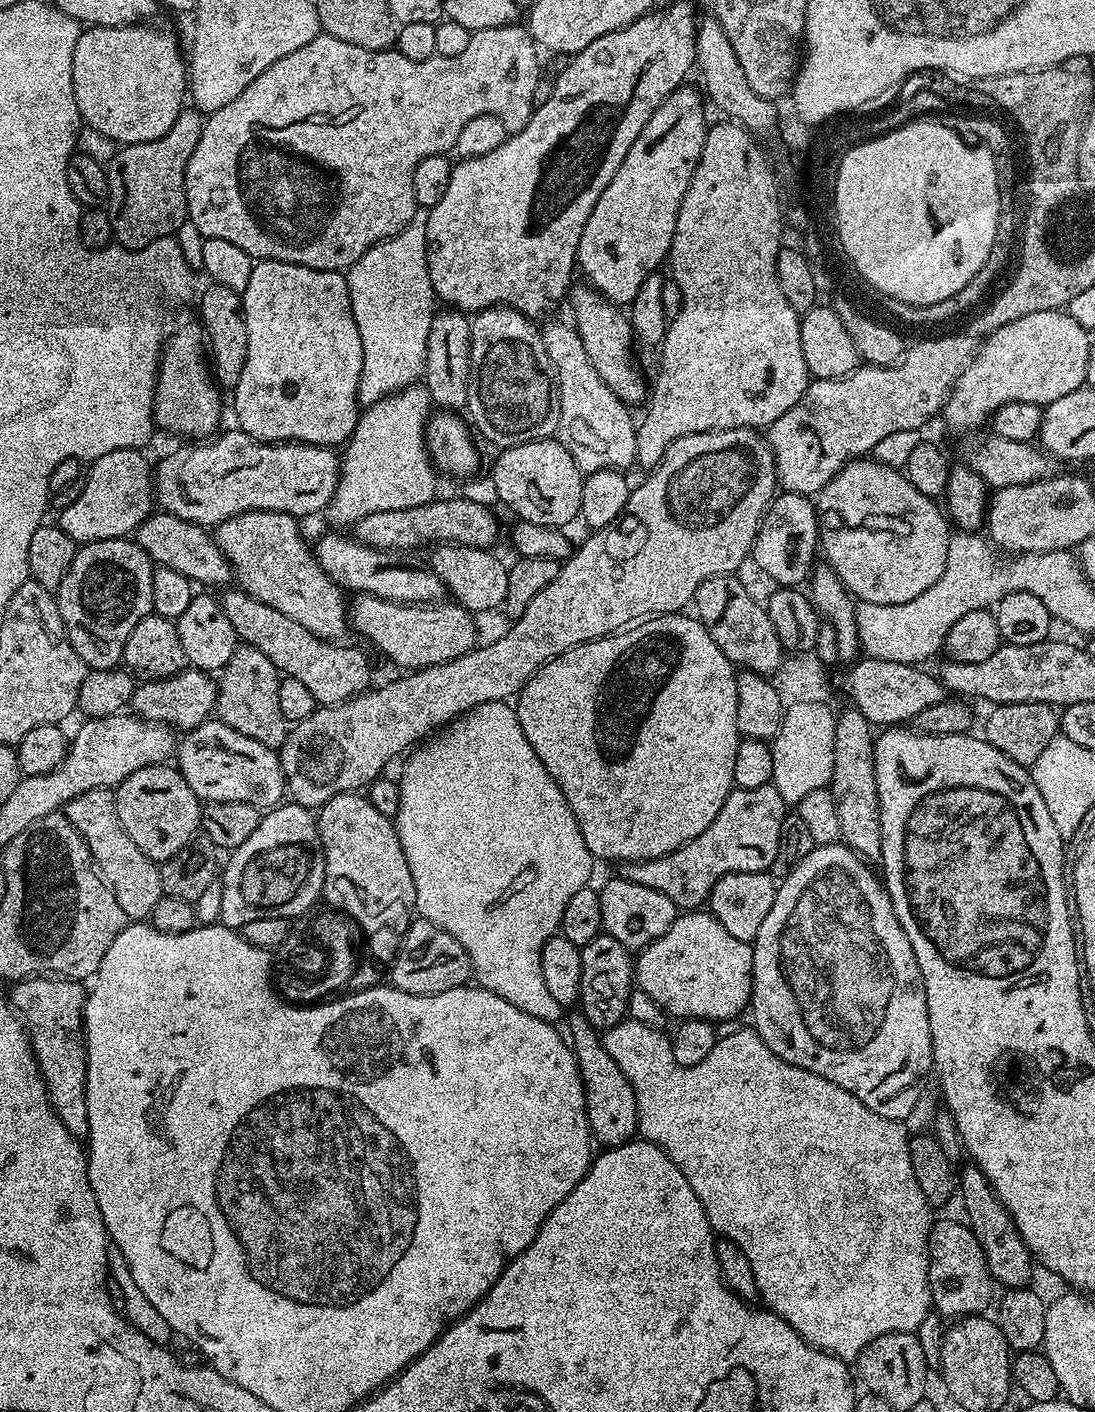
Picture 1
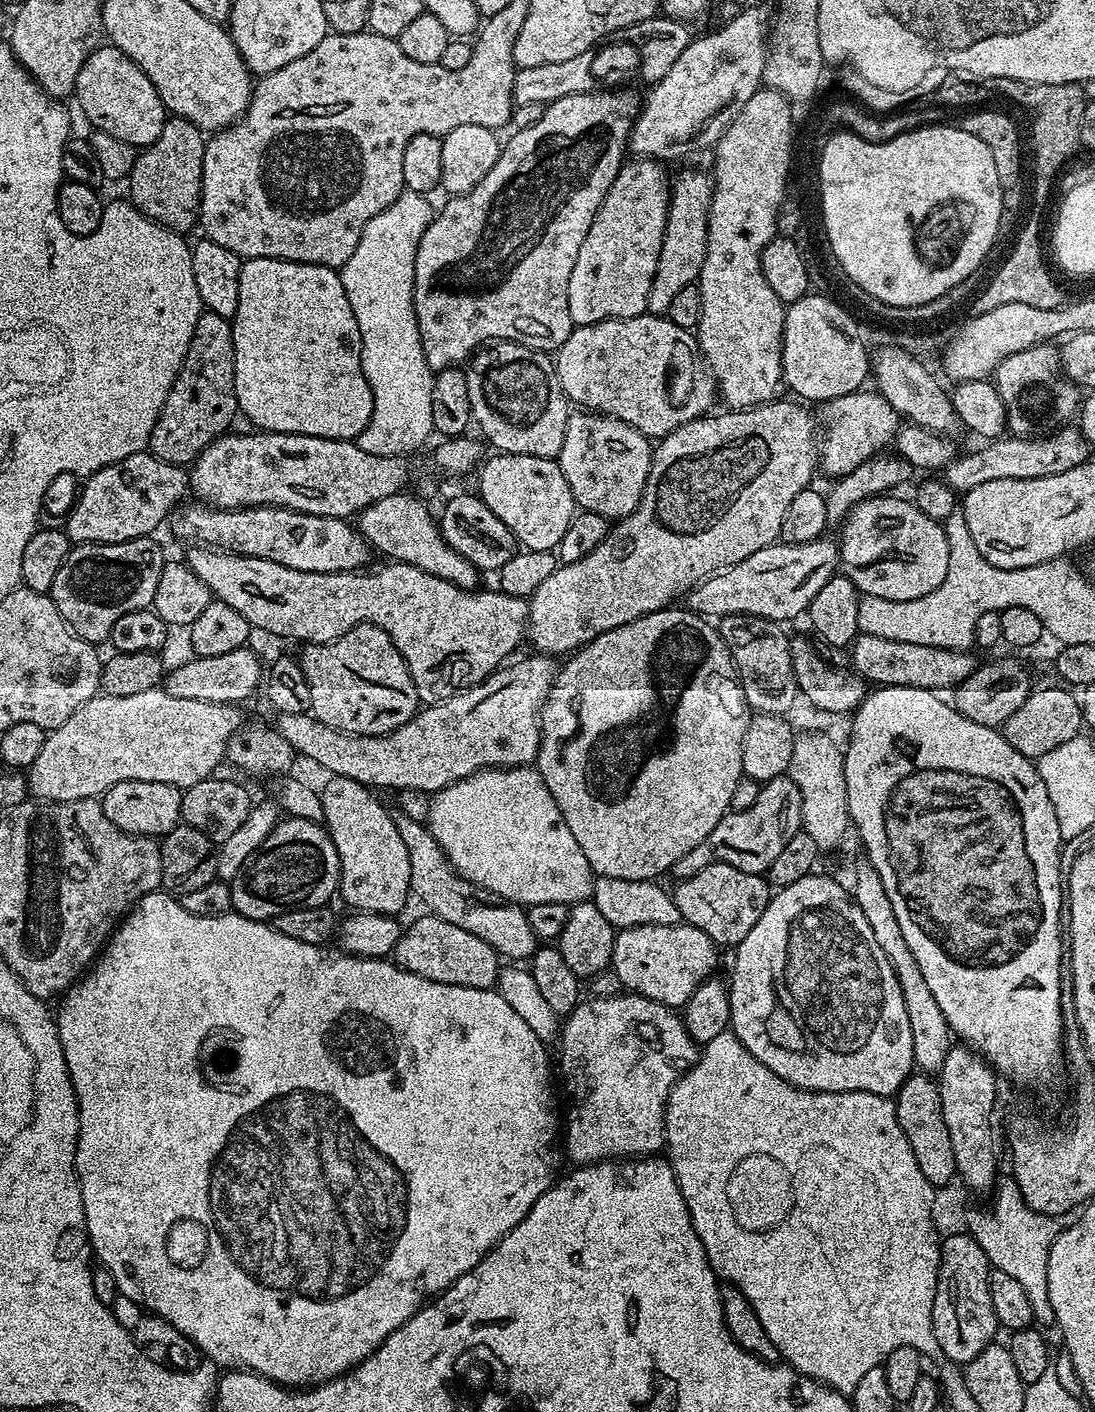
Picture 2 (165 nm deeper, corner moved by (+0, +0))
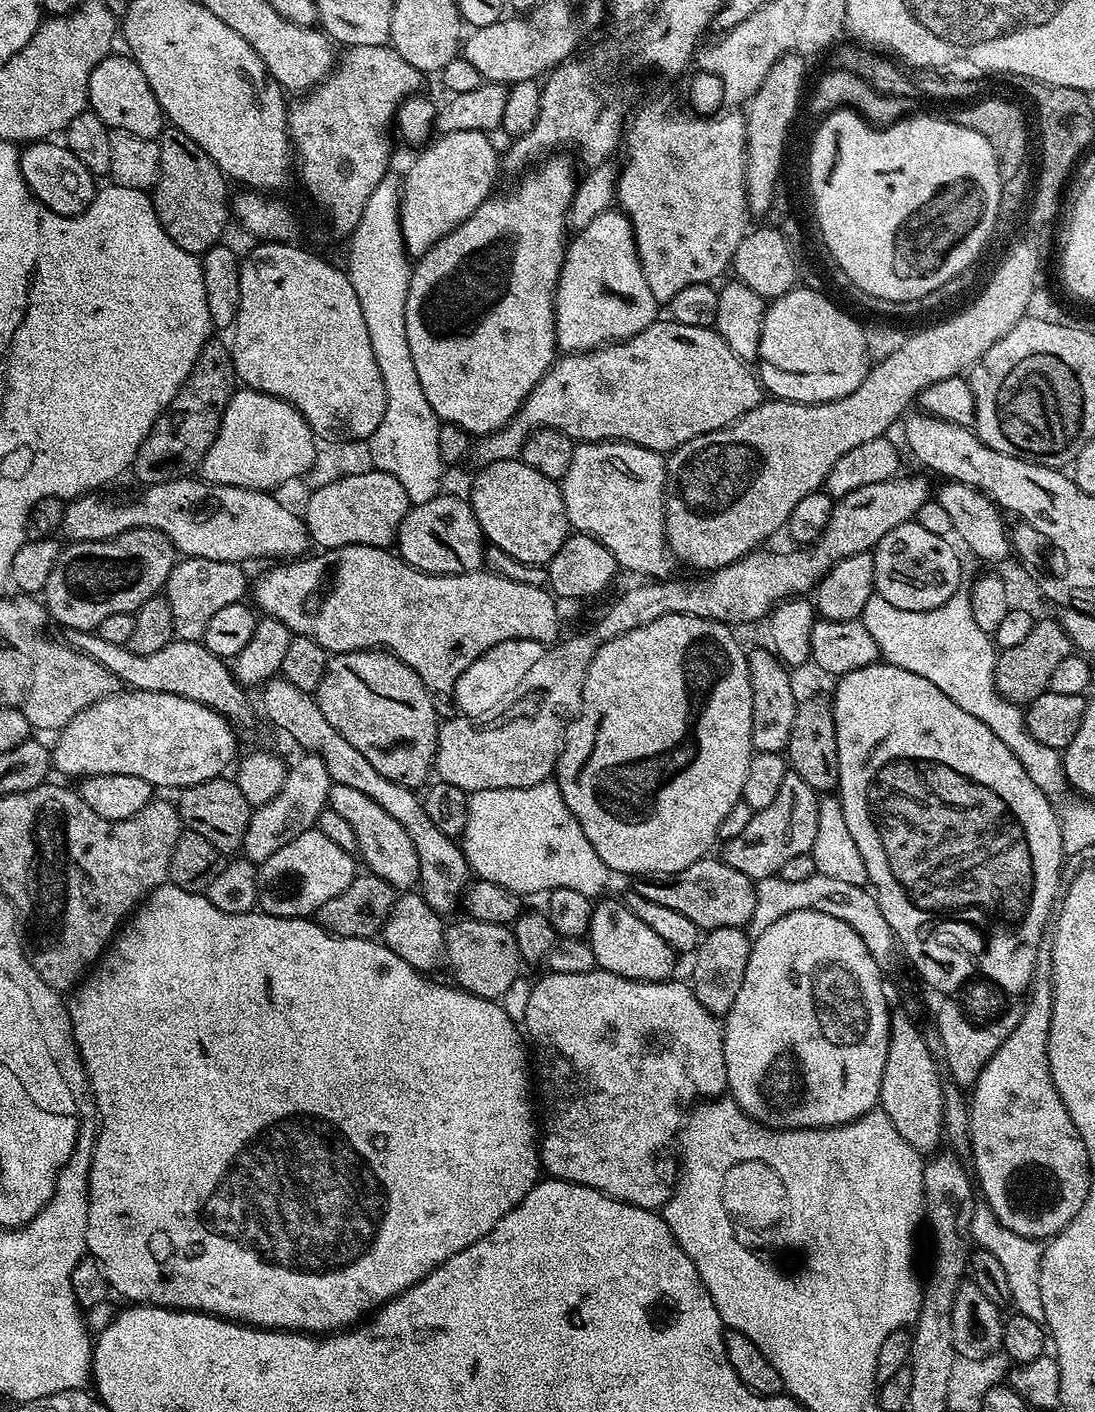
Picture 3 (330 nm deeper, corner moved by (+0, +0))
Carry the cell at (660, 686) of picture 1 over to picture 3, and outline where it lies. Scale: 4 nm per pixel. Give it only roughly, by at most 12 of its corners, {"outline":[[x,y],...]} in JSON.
{"outline":[[670,614],[594,654],[554,779],[609,873],[711,853],[745,649]]}

